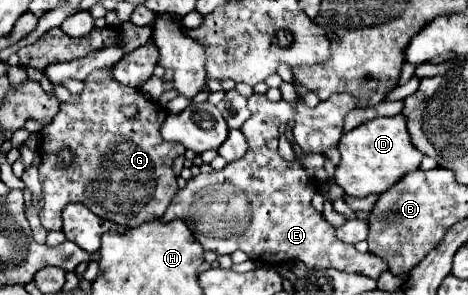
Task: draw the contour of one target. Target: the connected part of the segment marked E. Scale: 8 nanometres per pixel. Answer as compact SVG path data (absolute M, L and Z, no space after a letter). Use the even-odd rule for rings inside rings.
M348 93L332 95L316 107L304 105L302 99L296 99L294 103L284 99L272 103L266 95L252 95L248 99L252 117L240 129L250 145L246 155L228 163L222 171L200 173L198 177L192 177L188 185L176 193L162 221L184 219L202 247L220 255L230 255L236 249L242 249L252 261L266 265L298 259L308 269L332 267L338 271L362 273L378 279L388 265L378 255L370 251L360 253L354 249L354 245L346 245L336 239L334 227L311 205L312 195L318 191L318 185L308 177L302 165L306 155L322 153L338 145L338 139L344 131L344 117L354 107L356 97ZM288 121L294 125L294 141L304 151L296 157L296 161L286 161L278 151L280 125L286 125ZM240 215L248 215L250 219L242 219Z

